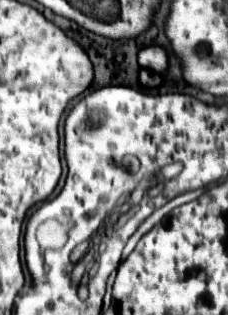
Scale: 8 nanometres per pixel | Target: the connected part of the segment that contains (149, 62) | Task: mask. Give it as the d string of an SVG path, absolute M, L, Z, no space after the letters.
M159 45L143 47L137 55L137 61L143 69L151 69L151 71L157 71L157 73L163 73L167 69L167 53Z

